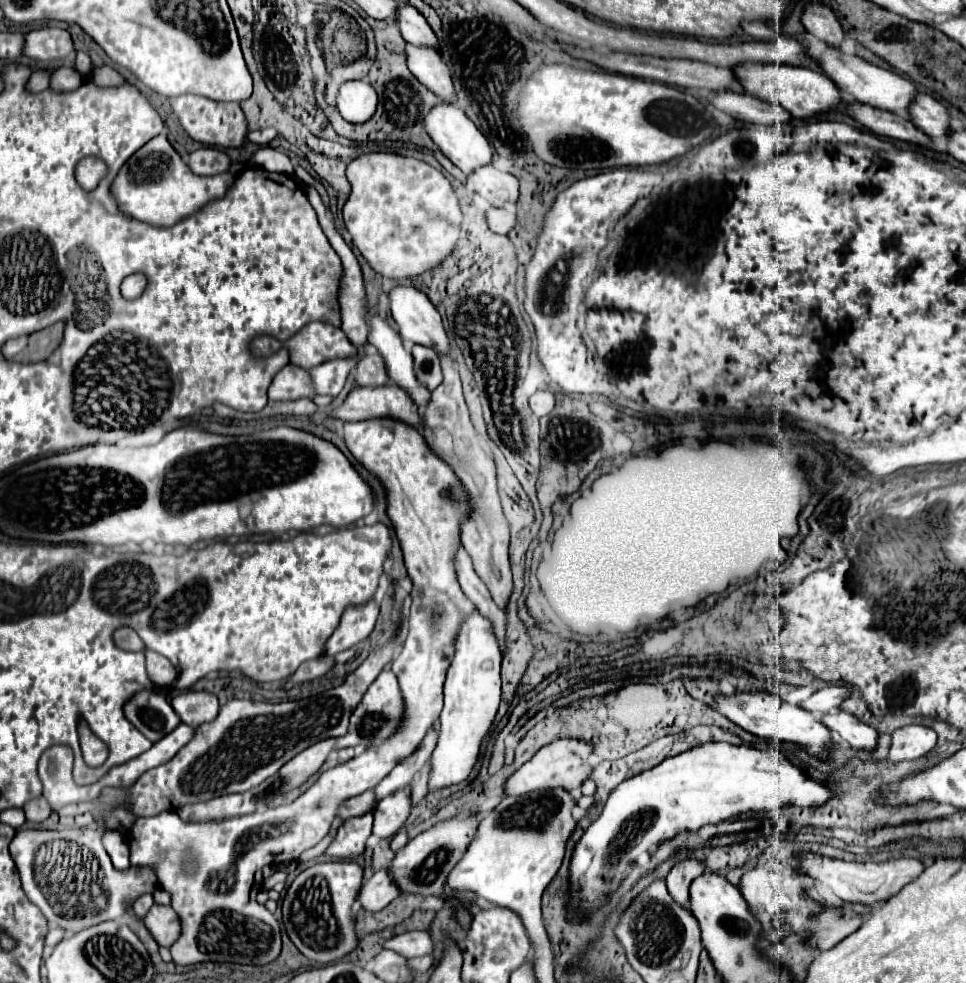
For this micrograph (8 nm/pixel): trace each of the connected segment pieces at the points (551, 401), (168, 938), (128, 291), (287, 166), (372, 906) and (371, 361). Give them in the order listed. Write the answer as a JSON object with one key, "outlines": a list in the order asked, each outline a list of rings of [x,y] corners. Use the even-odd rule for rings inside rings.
{"outlines":[[[[546,389],[546,391],[536,391],[532,397],[530,397],[530,407],[532,411],[538,415],[538,417],[544,417],[548,415],[556,405],[556,397],[554,397],[554,391]]],[[[152,905],[144,925],[160,947],[172,947],[180,937],[180,917],[172,907]]],[[[134,273],[134,275],[128,275],[122,285],[120,285],[120,293],[124,299],[136,299],[142,295],[146,287],[146,277],[142,273]]],[[[272,147],[258,149],[258,153],[254,153],[254,157],[252,157],[250,163],[252,165],[258,165],[258,167],[262,167],[266,171],[276,171],[276,173],[286,173],[286,175],[292,175],[294,173],[288,155],[276,151]]],[[[380,869],[360,889],[358,903],[360,903],[360,907],[364,907],[368,911],[380,911],[390,901],[394,901],[398,895],[400,895],[400,889],[392,881],[392,875],[386,869]]],[[[368,353],[358,361],[356,381],[358,381],[358,385],[368,385],[368,387],[378,387],[378,385],[390,383],[384,359],[380,353]]]]}

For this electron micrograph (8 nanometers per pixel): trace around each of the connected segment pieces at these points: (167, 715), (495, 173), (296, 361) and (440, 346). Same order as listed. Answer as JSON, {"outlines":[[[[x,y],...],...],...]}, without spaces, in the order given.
{"outlines":[[[[140,691],[124,707],[126,719],[152,743],[166,737],[180,725],[180,717],[172,705],[156,691]]],[[[494,165],[476,169],[472,173],[476,193],[486,199],[492,207],[504,207],[518,201],[518,179],[510,173],[498,171]]],[[[308,323],[294,337],[284,341],[290,363],[302,369],[312,369],[332,359],[358,359],[358,349],[346,333],[328,323]]],[[[414,287],[392,289],[390,291],[390,311],[398,325],[398,333],[406,343],[418,343],[418,345],[432,347],[438,355],[452,355],[452,345],[446,335],[446,329],[442,325],[442,317],[422,291],[414,289]]]]}

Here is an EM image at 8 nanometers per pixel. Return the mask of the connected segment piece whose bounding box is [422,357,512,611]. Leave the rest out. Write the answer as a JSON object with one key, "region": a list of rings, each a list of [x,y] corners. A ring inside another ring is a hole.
{"region":[[[440,357],[440,361],[442,361],[442,371],[444,371],[444,381],[438,389],[432,391],[430,403],[422,411],[422,421],[424,421],[422,435],[428,441],[428,445],[438,453],[438,457],[442,457],[450,465],[452,465],[452,451],[454,451],[454,471],[464,483],[472,501],[472,515],[462,525],[462,545],[472,559],[476,575],[488,587],[494,603],[506,611],[508,599],[512,595],[512,573],[510,573],[510,563],[508,563],[510,531],[500,507],[494,463],[490,461],[488,453],[482,449],[480,439],[470,423],[456,365],[448,357]]]}

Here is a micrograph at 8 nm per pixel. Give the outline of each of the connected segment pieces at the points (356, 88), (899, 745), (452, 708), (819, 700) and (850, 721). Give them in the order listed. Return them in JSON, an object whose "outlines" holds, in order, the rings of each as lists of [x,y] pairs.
{"outlines":[[[[346,81],[340,87],[338,111],[348,123],[366,123],[378,105],[378,95],[368,81]]],[[[904,725],[892,733],[888,759],[898,763],[926,755],[936,745],[936,733],[926,725]]],[[[478,611],[470,613],[464,619],[464,623],[460,625],[460,633],[456,637],[456,655],[452,659],[452,665],[450,665],[448,677],[446,677],[446,685],[444,685],[444,709],[440,713],[440,737],[438,737],[438,745],[430,759],[430,779],[428,779],[430,791],[438,791],[444,787],[462,783],[472,773],[472,769],[478,761],[482,739],[490,731],[490,727],[496,719],[498,707],[500,707],[500,695],[502,695],[502,691],[500,691],[500,685],[502,685],[500,683],[500,661],[502,661],[502,655],[498,653],[498,643],[494,641],[490,621],[482,619],[482,615]]],[[[828,685],[820,691],[816,691],[808,701],[802,703],[802,709],[806,707],[812,713],[834,713],[840,709],[842,701],[850,697],[850,689],[844,685]]],[[[850,713],[824,715],[822,723],[832,731],[836,731],[844,741],[848,741],[856,749],[874,749],[878,741],[878,731]]]]}

